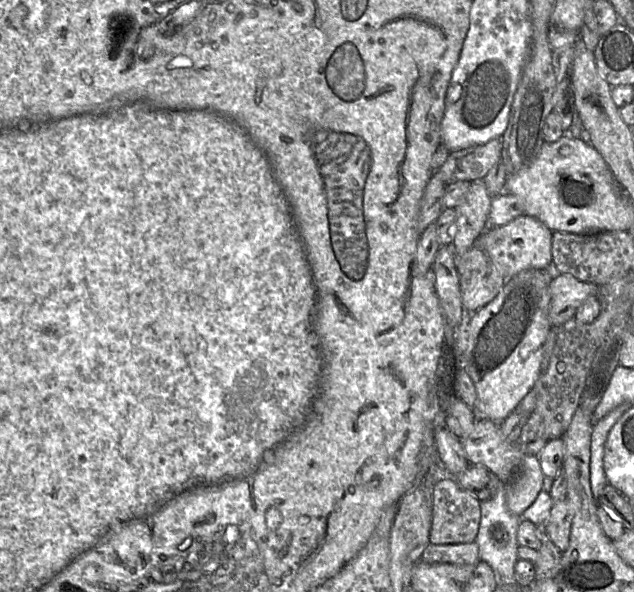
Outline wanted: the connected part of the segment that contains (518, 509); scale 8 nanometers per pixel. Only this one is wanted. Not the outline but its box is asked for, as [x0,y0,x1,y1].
[505,455,544,517]

